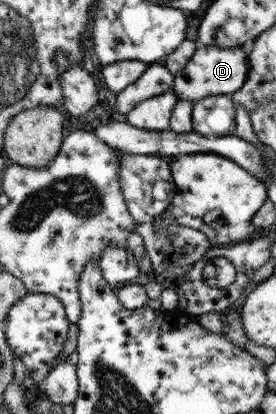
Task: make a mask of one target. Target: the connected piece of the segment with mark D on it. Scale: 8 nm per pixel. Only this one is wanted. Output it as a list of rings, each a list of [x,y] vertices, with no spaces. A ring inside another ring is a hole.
[[[248,46],[237,49],[221,49],[221,47],[203,47],[197,49],[187,65],[174,75],[172,92],[178,100],[195,102],[210,95],[232,94],[243,87],[248,74]]]

